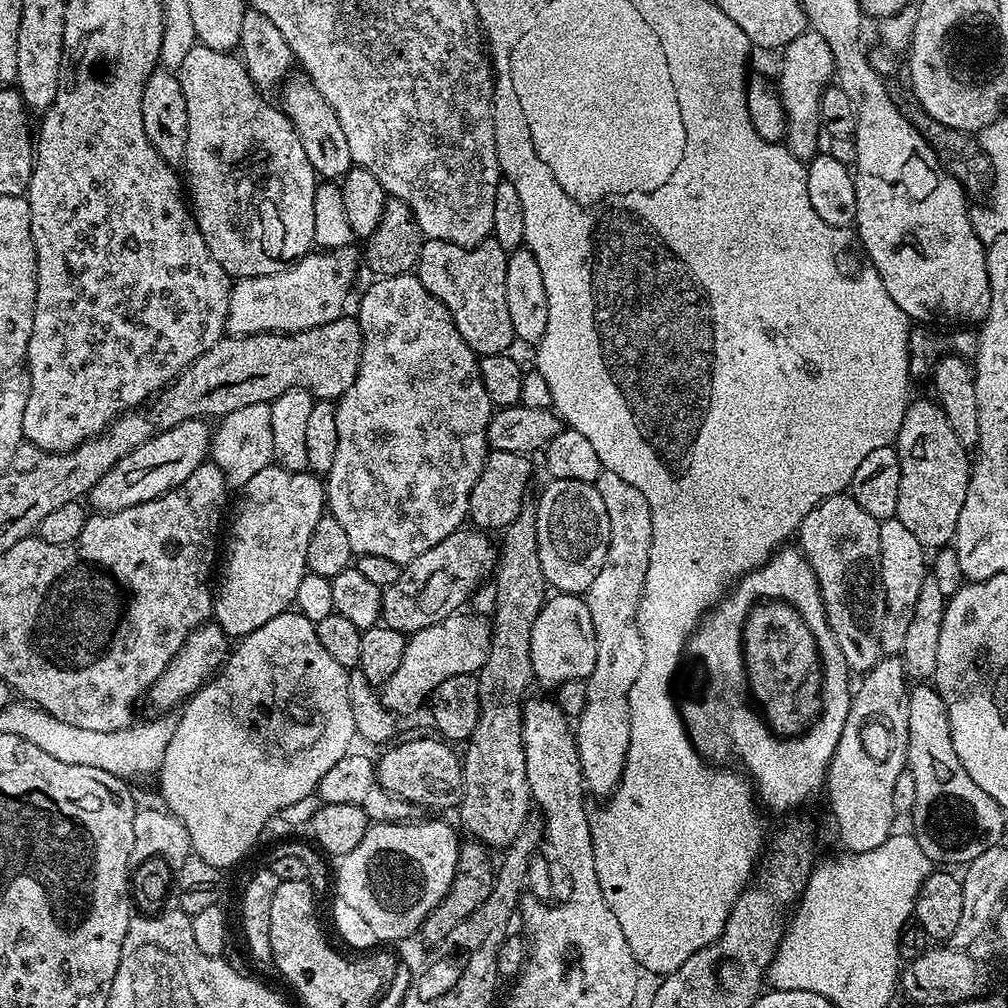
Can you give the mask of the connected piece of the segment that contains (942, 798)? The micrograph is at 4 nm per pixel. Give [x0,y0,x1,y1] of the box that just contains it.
[906,682,1006,866]

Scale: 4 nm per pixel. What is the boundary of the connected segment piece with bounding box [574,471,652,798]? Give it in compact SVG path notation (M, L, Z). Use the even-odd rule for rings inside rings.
M601 471L596 489L602 494L606 515L610 517L610 546L606 562L588 587L586 601L597 640L597 661L586 679L586 706L574 724L578 758L584 775L584 787L601 798L611 796L622 778L626 754L630 746L630 686L638 682L646 662L642 634L638 630L638 606L646 582L646 566L650 562L652 519L650 502L642 498L642 490L634 490L630 482L622 482L618 474Z

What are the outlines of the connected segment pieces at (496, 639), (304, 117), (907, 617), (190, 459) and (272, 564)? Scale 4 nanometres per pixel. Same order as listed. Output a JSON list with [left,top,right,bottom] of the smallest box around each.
[[458,506,546,850],[279,74,354,182],[879,517,928,655],[90,419,212,513],[212,466,326,638]]

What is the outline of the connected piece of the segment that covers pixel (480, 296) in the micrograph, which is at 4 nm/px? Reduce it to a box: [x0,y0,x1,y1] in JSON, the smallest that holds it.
[414,239,516,357]

